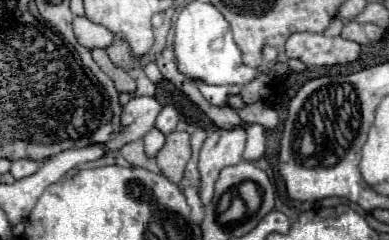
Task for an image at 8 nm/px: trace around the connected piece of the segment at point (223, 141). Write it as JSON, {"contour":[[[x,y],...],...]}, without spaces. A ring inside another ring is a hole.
{"contour":[[[237,126],[233,130],[213,130],[207,134],[207,140],[199,152],[199,174],[201,186],[199,196],[203,206],[207,206],[213,198],[213,186],[219,178],[219,172],[227,166],[235,166],[241,162],[245,150],[245,128]]]}

